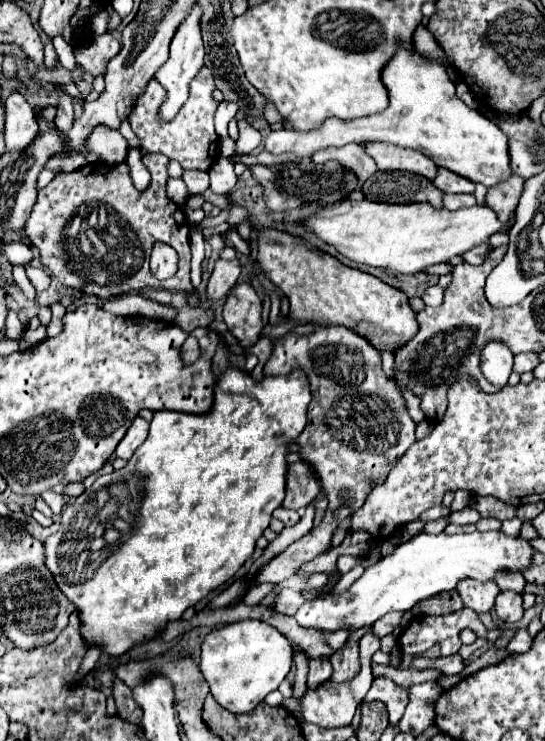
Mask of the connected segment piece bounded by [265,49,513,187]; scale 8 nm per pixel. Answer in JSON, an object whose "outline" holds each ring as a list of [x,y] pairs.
{"outline":[[[399,49],[395,57],[385,65],[383,69],[383,83],[389,89],[389,107],[381,113],[353,119],[353,121],[341,121],[341,119],[327,119],[319,129],[315,131],[271,131],[269,137],[265,139],[265,149],[273,155],[293,151],[299,157],[311,157],[311,153],[325,149],[325,147],[341,147],[347,143],[363,143],[363,141],[385,141],[393,143],[399,147],[409,147],[425,153],[429,159],[433,159],[439,167],[445,167],[473,183],[483,183],[485,187],[497,185],[497,181],[505,181],[505,177],[511,177],[511,165],[509,165],[509,145],[507,145],[507,135],[483,113],[477,109],[467,107],[457,95],[455,95],[455,85],[451,83],[447,69],[439,61],[429,61],[417,51],[409,53],[405,49]]]}

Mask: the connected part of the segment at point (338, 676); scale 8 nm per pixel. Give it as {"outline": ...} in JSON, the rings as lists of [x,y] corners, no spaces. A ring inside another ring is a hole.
{"outline":[[[367,627],[351,633],[349,645],[339,649],[339,651],[335,651],[335,655],[331,657],[331,665],[333,665],[331,681],[345,683],[345,681],[351,681],[357,675],[357,669],[361,669],[361,663],[359,663],[359,643],[357,641],[363,637],[365,631],[367,631]]]}

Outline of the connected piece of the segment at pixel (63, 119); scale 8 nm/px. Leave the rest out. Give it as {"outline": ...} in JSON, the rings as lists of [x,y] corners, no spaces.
{"outline":[[[57,89],[57,91],[59,91],[59,105],[57,105],[55,127],[59,131],[67,131],[73,125],[73,105],[71,105],[73,99],[65,91],[61,91],[61,89]]]}

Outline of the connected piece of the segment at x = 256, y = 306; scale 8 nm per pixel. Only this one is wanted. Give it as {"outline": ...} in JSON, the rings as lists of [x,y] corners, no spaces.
{"outline":[[[241,283],[231,289],[223,307],[223,321],[241,347],[249,349],[257,343],[263,331],[261,299],[249,283]]]}

